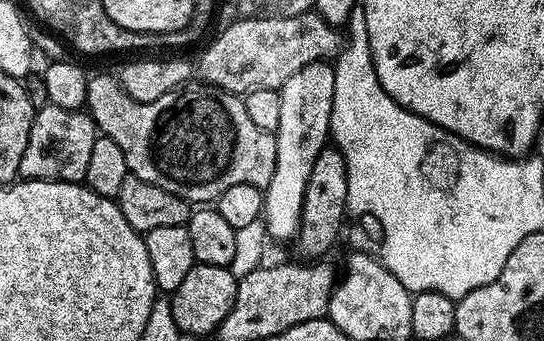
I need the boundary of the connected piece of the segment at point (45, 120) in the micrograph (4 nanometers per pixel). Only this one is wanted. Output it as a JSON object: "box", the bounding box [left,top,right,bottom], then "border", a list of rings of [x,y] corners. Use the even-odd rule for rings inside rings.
{"box":[18,106,99,184],"border":[[[44,106],[36,108],[31,133],[27,137],[27,149],[23,149],[23,161],[19,161],[18,176],[21,179],[84,184],[91,149],[95,149],[95,141],[99,138],[93,116],[84,110]]]}

